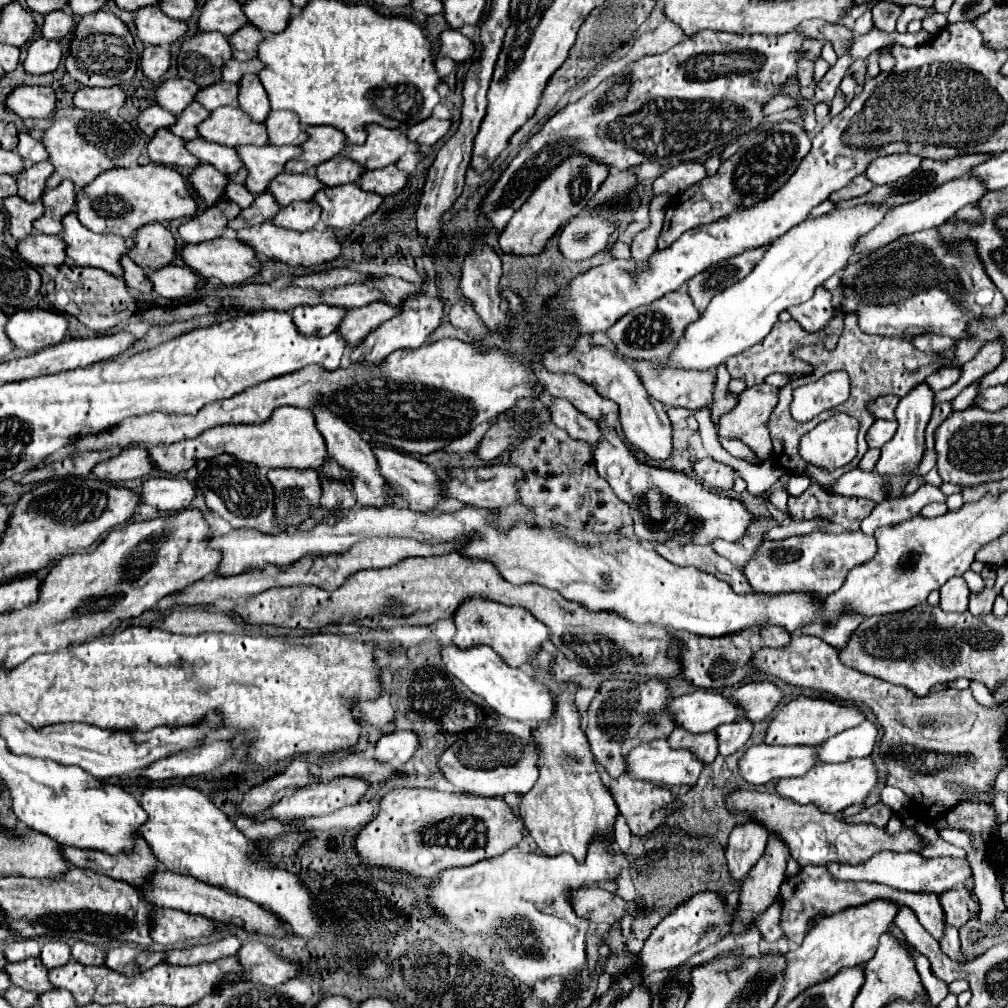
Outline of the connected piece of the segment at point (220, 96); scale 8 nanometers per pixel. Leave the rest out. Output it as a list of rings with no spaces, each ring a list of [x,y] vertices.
[[[221,81],[219,85],[209,85],[207,89],[199,89],[199,97],[195,97],[195,101],[199,101],[207,111],[213,111],[223,105],[235,105],[237,91],[239,85]]]

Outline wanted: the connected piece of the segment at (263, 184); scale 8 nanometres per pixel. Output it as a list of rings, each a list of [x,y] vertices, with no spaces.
[[[241,145],[239,149],[235,149],[247,169],[247,179],[245,179],[245,187],[259,195],[267,189],[269,181],[279,175],[283,171],[283,165],[297,157],[301,153],[299,147],[291,147],[291,145],[283,145],[283,147],[275,147],[275,145]]]

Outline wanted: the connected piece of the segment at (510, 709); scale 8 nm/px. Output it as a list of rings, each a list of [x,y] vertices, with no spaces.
[[[441,645],[441,659],[443,659],[445,669],[453,677],[457,677],[475,695],[481,695],[485,699],[485,703],[493,711],[497,711],[498,717],[503,717],[503,721],[499,721],[500,723],[508,720],[541,723],[541,721],[551,719],[553,697],[545,689],[545,685],[535,683],[523,669],[509,667],[497,653],[493,653],[491,647],[473,645],[471,649],[459,649],[457,645]]]

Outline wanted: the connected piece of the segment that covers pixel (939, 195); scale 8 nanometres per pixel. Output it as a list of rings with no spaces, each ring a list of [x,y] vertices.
[[[961,177],[961,179],[955,179],[955,181],[947,181],[947,183],[939,185],[937,189],[933,189],[931,193],[925,193],[917,201],[899,205],[891,213],[887,213],[887,217],[875,229],[871,229],[867,235],[863,235],[859,239],[859,243],[855,245],[855,253],[875,251],[875,249],[903,237],[903,235],[909,235],[909,233],[915,233],[915,231],[921,231],[921,229],[939,227],[939,225],[951,221],[959,213],[959,209],[977,203],[985,195],[987,195],[987,187],[983,185],[983,181],[979,181],[975,177]]]

